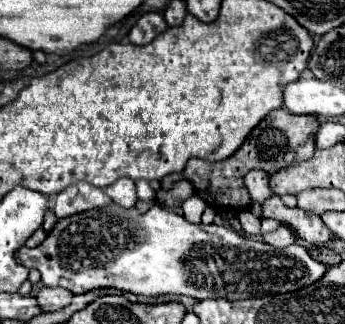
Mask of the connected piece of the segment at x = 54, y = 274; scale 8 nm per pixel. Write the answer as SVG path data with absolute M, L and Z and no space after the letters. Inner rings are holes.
M108 204L104 208L88 210L82 214L58 220L54 230L36 248L20 248L16 258L26 268L36 268L42 274L44 286L60 286L72 294L84 294L96 288L116 288L132 294L142 294L158 298L164 294L192 296L196 300L206 298L226 298L226 300L246 300L272 294L296 292L304 286L320 280L328 266L316 262L308 250L294 242L288 248L274 248L262 240L248 238L234 232L232 228L218 224L190 224L184 216L170 212L162 206L152 206L148 212L138 212L136 208L122 208L118 204Z

